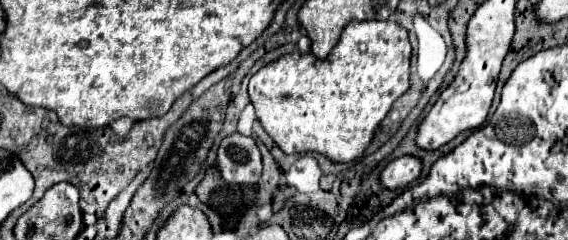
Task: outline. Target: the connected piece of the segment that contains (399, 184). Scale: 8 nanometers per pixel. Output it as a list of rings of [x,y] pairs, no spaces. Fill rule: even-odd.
[[[403,156],[397,160],[391,160],[379,174],[379,182],[387,190],[405,188],[411,182],[415,182],[421,174],[421,162],[413,156]]]

